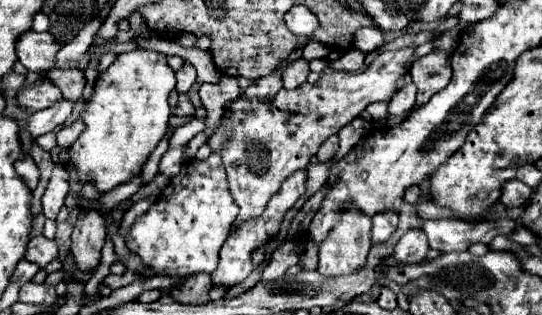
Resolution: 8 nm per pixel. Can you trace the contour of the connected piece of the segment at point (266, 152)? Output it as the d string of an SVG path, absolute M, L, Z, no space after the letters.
M411 45L399 51L383 51L365 71L329 71L313 85L303 83L293 91L281 89L273 101L245 101L243 97L231 101L229 109L233 111L231 119L235 133L221 157L227 169L231 195L241 209L235 225L239 225L239 221L259 217L259 213L267 207L267 201L279 191L279 185L283 185L291 173L305 169L311 155L317 153L329 135L359 117L369 103L389 101L397 91L397 83L407 79L415 49L417 47Z

